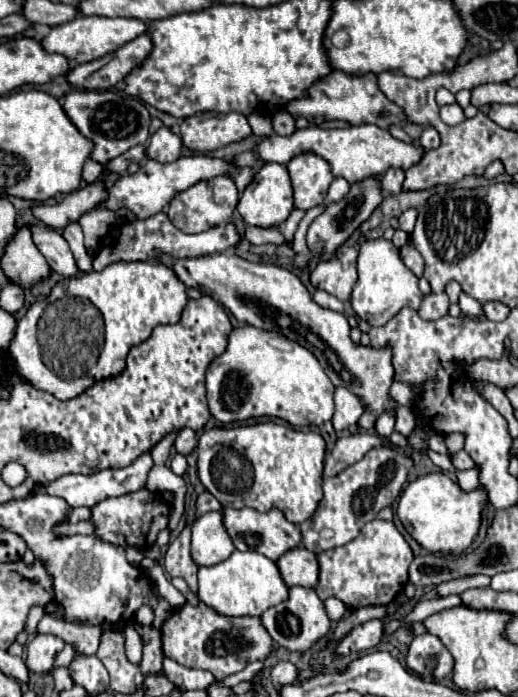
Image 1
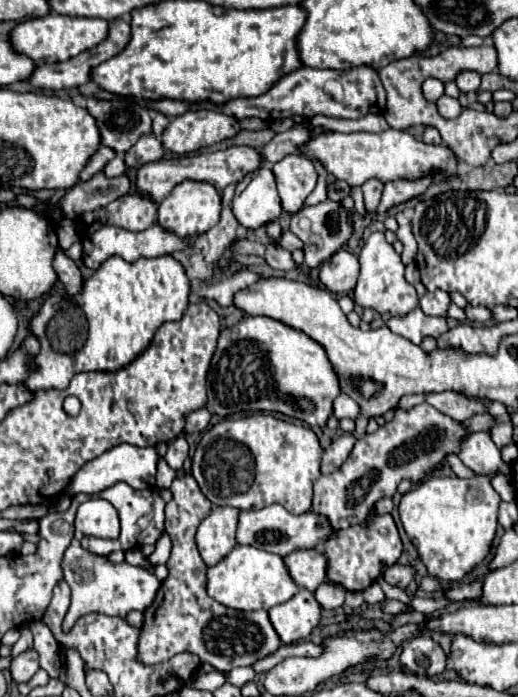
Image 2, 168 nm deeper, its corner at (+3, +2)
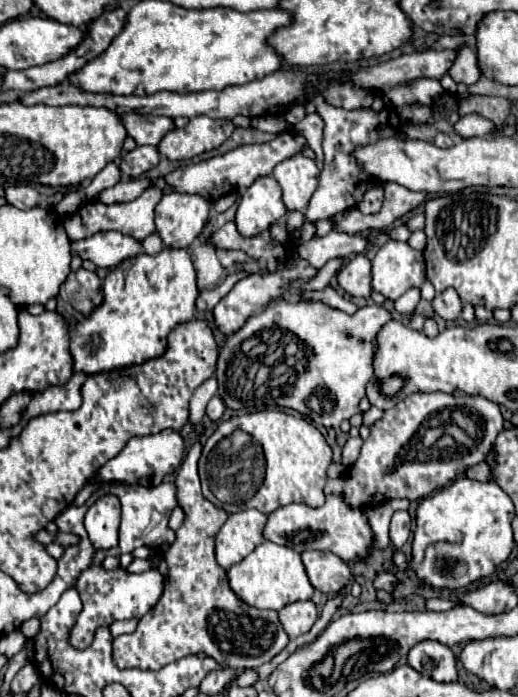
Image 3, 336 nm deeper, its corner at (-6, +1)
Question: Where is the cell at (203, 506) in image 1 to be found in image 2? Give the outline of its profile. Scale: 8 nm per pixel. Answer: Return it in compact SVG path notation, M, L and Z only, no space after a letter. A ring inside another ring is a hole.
M192 474L176 478L170 490L174 494L172 502L166 504L166 532L172 538L172 552L166 562L170 574L162 582L152 606L148 606L144 612L138 658L144 664L160 664L180 652L192 652L200 658L200 662L214 666L218 672L230 672L234 658L236 664L244 658L244 666L252 666L254 662L274 654L280 648L280 642L266 610L240 612L222 606L206 594L208 566L202 562L196 550L194 534L202 518L210 512L212 502L202 494Z

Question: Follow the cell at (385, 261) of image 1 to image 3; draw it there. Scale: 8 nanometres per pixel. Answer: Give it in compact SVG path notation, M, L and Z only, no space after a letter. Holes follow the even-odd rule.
M389 239L373 259L373 291L397 301L405 291L425 283L423 253L409 243Z

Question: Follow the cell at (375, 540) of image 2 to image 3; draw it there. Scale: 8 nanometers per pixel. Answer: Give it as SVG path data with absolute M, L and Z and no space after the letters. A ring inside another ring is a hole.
M395 511L395 515L391 517L391 527L389 527L389 537L393 547L401 547L411 533L411 517L407 511Z

